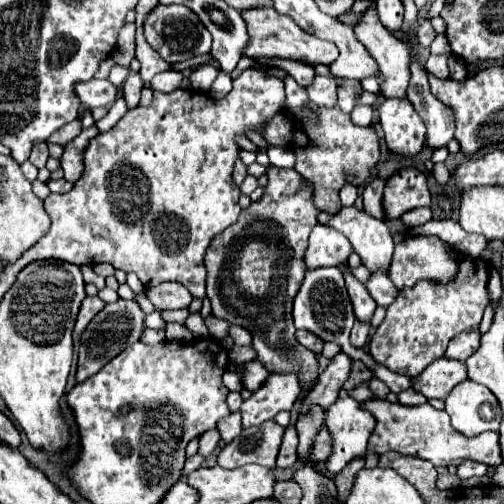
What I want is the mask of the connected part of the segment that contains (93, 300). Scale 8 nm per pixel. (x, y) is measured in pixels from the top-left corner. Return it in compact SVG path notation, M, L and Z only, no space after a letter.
M86 296L84 302L82 302L82 308L78 312L78 320L76 320L76 328L74 328L74 336L78 338L84 328L88 326L88 322L104 308L104 302L98 298L98 296Z

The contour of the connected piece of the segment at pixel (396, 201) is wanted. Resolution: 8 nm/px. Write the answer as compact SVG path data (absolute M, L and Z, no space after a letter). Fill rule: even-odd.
M416 168L396 172L386 182L384 190L386 216L390 220L400 218L404 212L418 206L430 206L430 190L426 186L426 176Z

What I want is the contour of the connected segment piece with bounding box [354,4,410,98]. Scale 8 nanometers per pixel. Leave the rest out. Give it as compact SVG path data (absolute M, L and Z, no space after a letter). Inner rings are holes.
M372 4L362 22L358 26L354 26L356 38L366 46L366 50L372 54L372 58L376 60L376 64L380 66L380 76L382 76L382 96L384 98L406 98L406 88L408 88L408 80L410 80L410 72L408 72L408 64L410 64L410 52L408 46L400 40L396 40L376 18L376 4Z

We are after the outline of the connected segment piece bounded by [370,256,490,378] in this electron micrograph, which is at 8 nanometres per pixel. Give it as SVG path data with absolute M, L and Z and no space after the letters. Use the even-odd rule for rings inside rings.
M458 256L458 274L446 282L418 282L414 288L404 288L398 292L394 304L388 306L386 310L386 318L384 322L378 326L378 330L374 332L374 336L370 338L370 356L384 364L388 370L404 374L408 378L418 376L420 372L424 372L424 368L428 364L432 364L434 360L442 358L446 352L448 342L452 340L452 336L464 332L464 330L472 330L478 328L484 308L490 302L488 296L488 278L490 278L490 264L482 258L472 258L472 256Z

